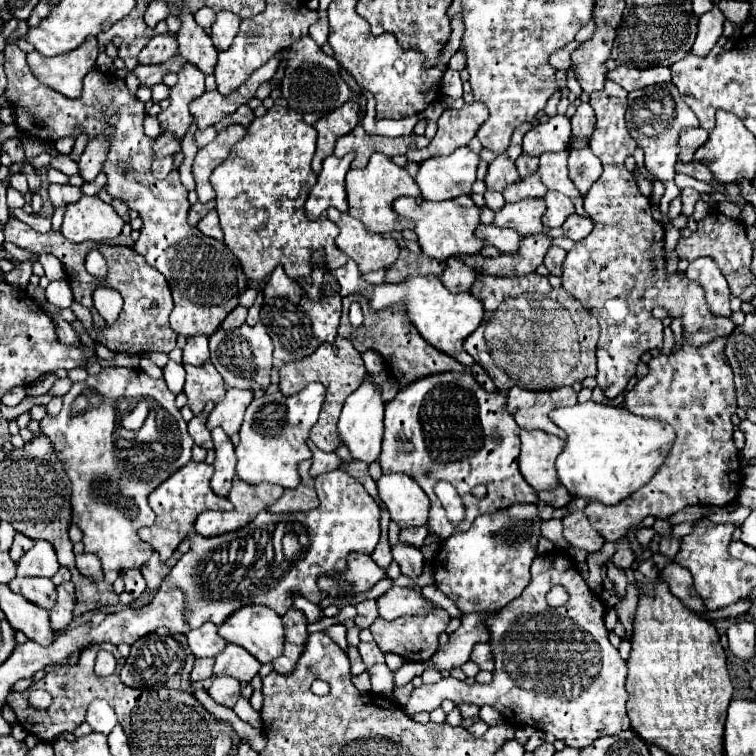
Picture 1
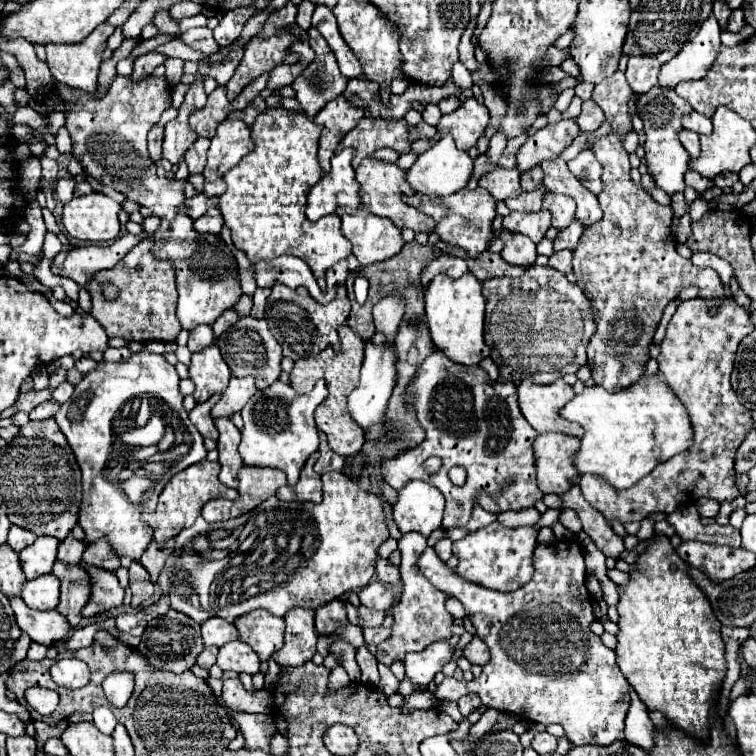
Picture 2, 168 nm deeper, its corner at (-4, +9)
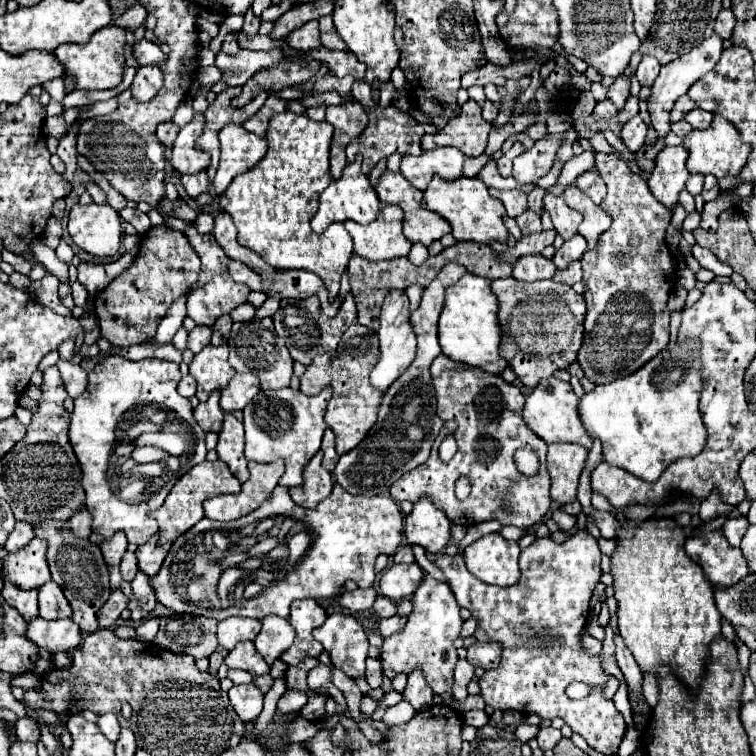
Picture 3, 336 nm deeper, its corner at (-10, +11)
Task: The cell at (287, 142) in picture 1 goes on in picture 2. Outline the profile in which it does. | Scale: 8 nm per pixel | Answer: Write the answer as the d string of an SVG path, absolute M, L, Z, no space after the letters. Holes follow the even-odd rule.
M267 108L261 112L251 126L251 136L255 142L255 150L247 154L235 168L225 174L227 192L219 198L219 210L223 214L225 224L233 234L233 244L247 254L251 262L273 260L283 254L297 256L309 264L317 282L325 284L325 272L339 260L345 260L351 254L349 240L341 234L341 220L337 214L325 216L317 222L309 222L305 218L305 200L313 184L321 180L321 166L317 162L317 146L321 136L321 126L317 126L311 118L301 112L291 112L285 108Z

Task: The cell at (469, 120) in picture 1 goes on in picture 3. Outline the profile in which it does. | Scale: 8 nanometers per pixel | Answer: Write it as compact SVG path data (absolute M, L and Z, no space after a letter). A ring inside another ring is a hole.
M469 100L461 106L461 112L453 116L437 134L434 142L437 147L457 146L465 156L479 156L485 152L487 136L491 124L483 120L481 106L475 100Z

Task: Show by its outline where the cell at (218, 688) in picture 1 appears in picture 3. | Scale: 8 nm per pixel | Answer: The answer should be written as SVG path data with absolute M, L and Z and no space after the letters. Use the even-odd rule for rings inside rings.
M239 684L229 690L229 700L243 722L253 722L263 710L263 692L255 684Z

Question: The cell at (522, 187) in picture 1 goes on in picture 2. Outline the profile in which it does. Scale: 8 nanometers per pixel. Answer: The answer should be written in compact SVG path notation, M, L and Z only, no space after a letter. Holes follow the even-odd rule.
M541 186L533 192L523 192L519 198L509 198L505 204L511 212L539 212L543 196L545 196L545 188Z

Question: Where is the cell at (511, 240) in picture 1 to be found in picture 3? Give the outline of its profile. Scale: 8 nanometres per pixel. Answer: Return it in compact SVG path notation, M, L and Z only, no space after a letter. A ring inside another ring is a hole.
M533 254L533 256L521 256L513 264L513 278L525 280L525 282L535 282L543 278L553 278L555 274L555 264L545 258L543 254Z

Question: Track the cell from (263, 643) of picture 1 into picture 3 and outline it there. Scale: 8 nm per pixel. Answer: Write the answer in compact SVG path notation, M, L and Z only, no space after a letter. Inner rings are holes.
M265 616L261 620L261 632L253 640L257 652L265 658L267 664L273 664L295 640L295 630L289 620L279 616Z

